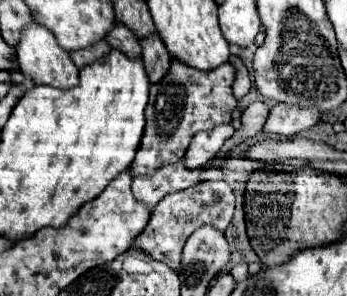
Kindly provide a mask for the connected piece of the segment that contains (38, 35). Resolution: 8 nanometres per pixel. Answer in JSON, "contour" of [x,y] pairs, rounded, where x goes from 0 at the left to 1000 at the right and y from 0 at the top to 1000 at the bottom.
{"contour":[[[86,74],[75,95],[63,95],[58,135],[46,149],[46,196],[63,250],[92,264],[104,284],[138,284],[179,304],[225,284],[225,230],[202,203],[202,182],[161,142],[150,108],[110,74]]]}

